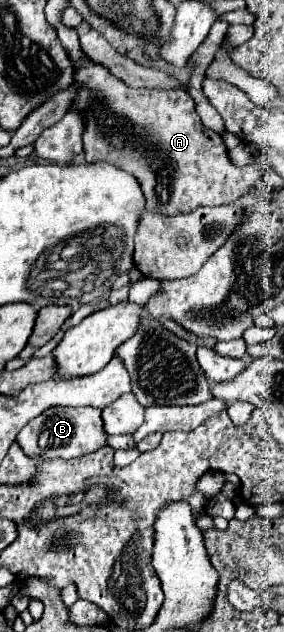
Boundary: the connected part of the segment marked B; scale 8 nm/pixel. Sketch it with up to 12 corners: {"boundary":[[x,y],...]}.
{"boundary":[[50,408],[18,432],[34,460],[108,446],[96,408]]}

